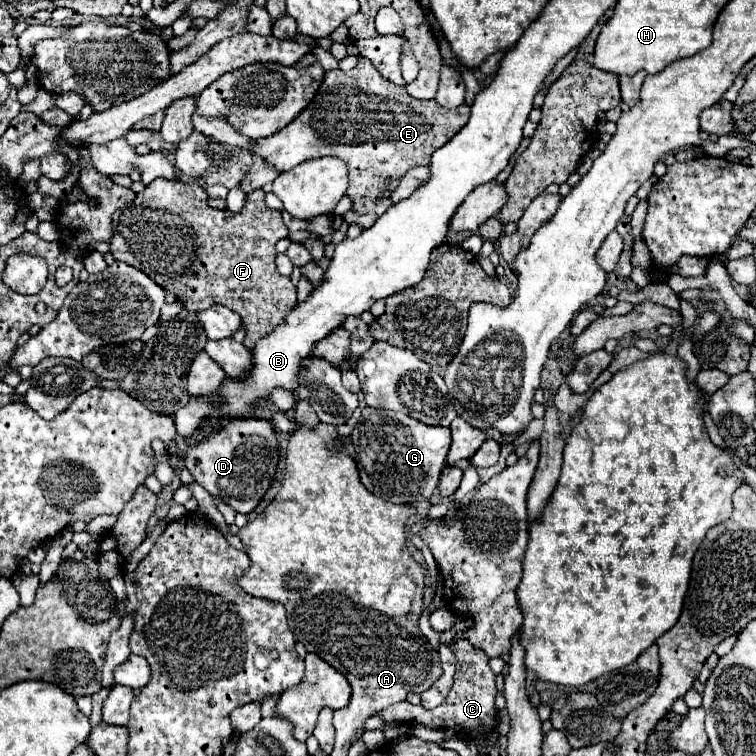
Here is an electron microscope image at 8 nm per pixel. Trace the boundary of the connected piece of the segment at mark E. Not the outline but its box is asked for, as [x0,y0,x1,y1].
[252,57,470,229]

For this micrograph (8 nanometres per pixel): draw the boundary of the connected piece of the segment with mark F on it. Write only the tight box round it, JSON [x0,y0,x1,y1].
[110,179,296,349]

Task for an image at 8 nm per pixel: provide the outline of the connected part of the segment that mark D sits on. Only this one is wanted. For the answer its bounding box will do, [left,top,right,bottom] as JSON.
[184,419,280,515]

